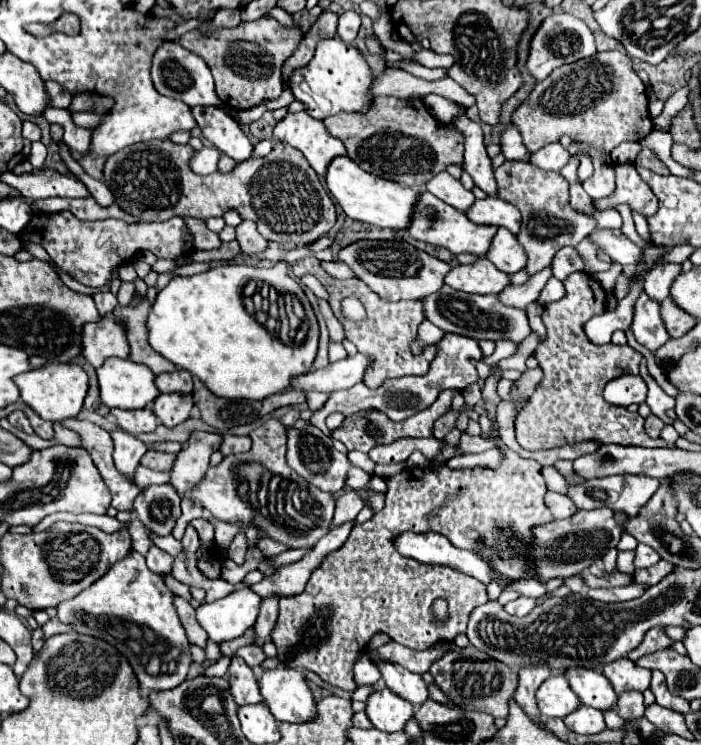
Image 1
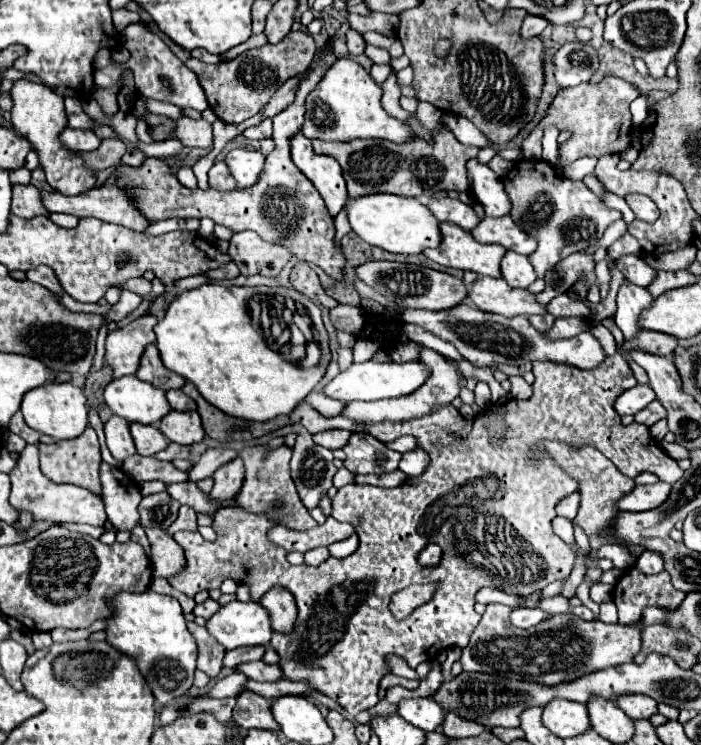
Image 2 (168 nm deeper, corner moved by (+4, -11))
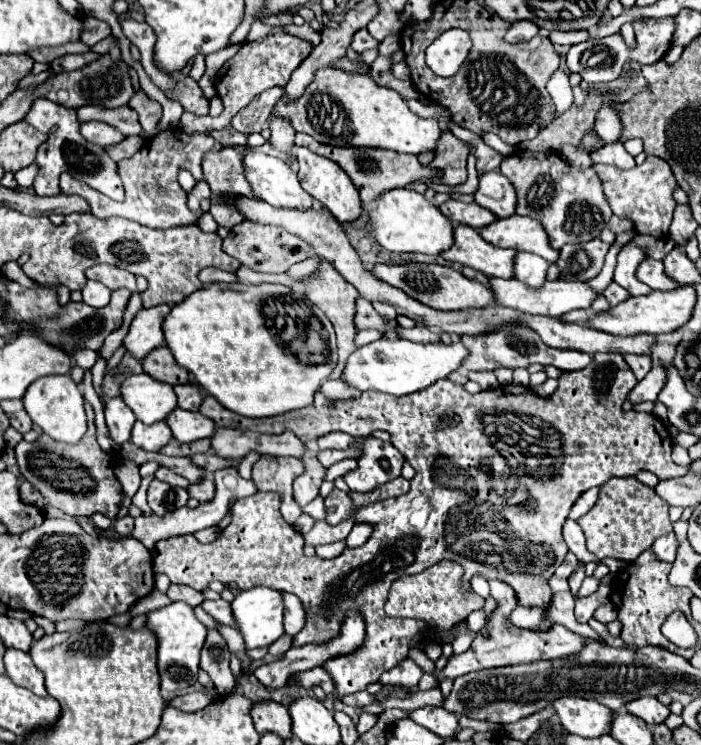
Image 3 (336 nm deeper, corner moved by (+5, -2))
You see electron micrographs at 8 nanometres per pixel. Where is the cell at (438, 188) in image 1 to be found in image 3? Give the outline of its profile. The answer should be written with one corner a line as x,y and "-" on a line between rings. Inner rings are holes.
449,199
439,209
445,217
449,217
449,221
453,225
469,225
473,229
481,229
481,227
487,227
493,221
497,221
497,215
479,207
477,203
463,203
463,201

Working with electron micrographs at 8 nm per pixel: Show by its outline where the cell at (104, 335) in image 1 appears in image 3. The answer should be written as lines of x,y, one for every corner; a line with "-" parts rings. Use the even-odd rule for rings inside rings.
157,305
151,309
141,309
135,315
127,337
123,339
123,345
131,355
135,355
137,359
143,359
149,351
165,343
161,325
163,325
163,319
169,315
169,311
171,311
171,305

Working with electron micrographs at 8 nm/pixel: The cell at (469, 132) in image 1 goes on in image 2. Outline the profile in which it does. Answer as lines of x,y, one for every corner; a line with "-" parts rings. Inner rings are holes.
476,158
468,160
468,180
470,190
476,200
482,204
486,216
504,216
510,212
510,200
504,192
502,180

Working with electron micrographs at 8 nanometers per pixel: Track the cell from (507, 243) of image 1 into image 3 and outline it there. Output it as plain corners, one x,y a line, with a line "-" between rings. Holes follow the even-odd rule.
517,253
515,277
519,281
531,287
543,287
543,283
547,281
547,269
549,269
549,263
545,263
545,259
529,253

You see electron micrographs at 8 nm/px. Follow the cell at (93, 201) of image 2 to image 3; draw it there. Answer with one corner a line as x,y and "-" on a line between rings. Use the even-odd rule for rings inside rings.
181,127
167,129
159,133
157,137
145,141
143,149
137,151
131,159
119,161
119,175
123,179
125,187
125,201
117,203
97,191
93,191
89,185
73,179
69,173
61,175
61,191
65,195
79,195
83,197
89,205
95,217
107,219
107,217
123,217
137,221
145,227
155,227
155,229
169,229
169,227
187,227
187,225
197,225
203,211
191,211
187,207
187,193
181,189
177,183
177,173
181,169
191,171
191,175
201,181
201,157
207,151
217,151
221,149
221,143
215,141
211,135
205,133
193,133
187,135

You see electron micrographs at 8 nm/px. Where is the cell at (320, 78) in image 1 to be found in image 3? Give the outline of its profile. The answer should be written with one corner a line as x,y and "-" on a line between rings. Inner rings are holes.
333,67
315,71
313,81
299,99
293,101
283,95
271,115
287,119
297,133
307,133
315,141
333,147
373,147
421,155
427,151
435,153
443,133
437,119
415,115
397,91
377,87
369,75
349,75

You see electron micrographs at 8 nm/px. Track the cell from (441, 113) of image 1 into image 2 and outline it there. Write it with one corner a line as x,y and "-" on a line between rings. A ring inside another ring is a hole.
442,114
442,124
446,128
450,128
450,132
464,144
472,144
472,146
478,146
478,148
484,148
488,146
486,142
486,136
482,136
482,132
464,116
456,116
456,114

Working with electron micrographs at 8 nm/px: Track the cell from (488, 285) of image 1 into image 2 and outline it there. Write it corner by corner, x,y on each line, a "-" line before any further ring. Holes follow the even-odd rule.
480,276
470,292
466,294
466,302
476,306
484,312
494,312
502,316
530,316
530,314
542,314
546,312
544,306
540,306
534,300
534,294
522,288
510,288
502,278
490,278

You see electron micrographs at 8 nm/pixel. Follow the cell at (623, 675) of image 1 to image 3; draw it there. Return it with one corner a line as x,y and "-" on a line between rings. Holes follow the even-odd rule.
641,697
641,699
635,699
633,703
627,703
625,709
643,719
647,725
657,725
657,723
665,723
665,719
669,717
669,707
665,707
663,703
659,703
657,699
653,697

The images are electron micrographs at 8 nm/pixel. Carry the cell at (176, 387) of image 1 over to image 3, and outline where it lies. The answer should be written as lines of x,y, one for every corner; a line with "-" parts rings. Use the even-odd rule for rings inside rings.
187,383
187,385
177,385
175,387
177,399
179,399
179,407
187,409
187,411
199,411
201,403
203,403
203,389
197,383

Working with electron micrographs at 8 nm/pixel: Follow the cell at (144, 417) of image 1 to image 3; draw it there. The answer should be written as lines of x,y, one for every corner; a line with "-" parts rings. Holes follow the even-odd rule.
135,421
131,441
145,451
159,451
161,447
165,447
171,441
171,429
165,421
153,423
153,425

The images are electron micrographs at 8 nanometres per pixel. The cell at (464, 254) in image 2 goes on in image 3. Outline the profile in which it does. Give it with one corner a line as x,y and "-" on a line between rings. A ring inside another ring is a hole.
457,225
455,227
455,243
449,251
441,253
447,261
461,263
463,267
473,267
487,277
501,277
513,279
513,265
515,265
515,251
499,249
487,243
479,231

